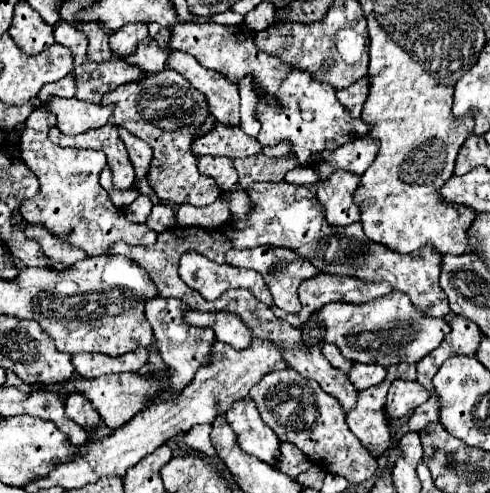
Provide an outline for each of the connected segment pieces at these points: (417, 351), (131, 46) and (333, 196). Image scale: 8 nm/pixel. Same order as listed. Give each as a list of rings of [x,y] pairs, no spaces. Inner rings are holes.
[[[392,291],[390,295],[364,305],[328,303],[316,315],[324,323],[324,343],[334,343],[346,359],[358,363],[378,363],[382,367],[396,363],[416,365],[442,343],[446,333],[450,333],[446,319],[424,315],[424,311],[420,311],[408,295],[400,291]]]
[[[128,23],[120,31],[110,35],[110,47],[118,55],[130,55],[130,51],[136,49],[136,43],[146,37],[148,37],[146,23]]]
[[[342,169],[316,183],[316,197],[326,209],[328,223],[350,225],[360,221],[360,207],[354,201],[354,191],[358,189],[358,185],[360,175]]]

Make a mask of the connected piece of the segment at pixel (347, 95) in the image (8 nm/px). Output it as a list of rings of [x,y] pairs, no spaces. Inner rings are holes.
[[[362,77],[360,81],[352,83],[350,87],[346,89],[340,89],[336,95],[340,99],[340,103],[352,113],[352,117],[360,117],[362,113],[362,105],[368,97],[368,89],[370,89],[370,77]]]

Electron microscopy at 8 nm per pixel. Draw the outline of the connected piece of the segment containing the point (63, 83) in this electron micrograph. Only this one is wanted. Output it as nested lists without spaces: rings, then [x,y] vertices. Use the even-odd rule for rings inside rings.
[[[66,75],[64,79],[60,79],[60,81],[54,81],[54,83],[48,83],[48,85],[44,85],[40,91],[38,91],[38,95],[36,95],[36,99],[38,99],[38,103],[40,105],[48,105],[48,97],[72,97],[76,93],[76,83],[72,83],[72,75]]]

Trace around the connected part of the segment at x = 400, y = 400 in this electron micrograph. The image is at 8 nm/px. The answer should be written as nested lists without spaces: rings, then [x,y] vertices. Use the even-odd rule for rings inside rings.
[[[394,381],[388,389],[388,401],[386,401],[386,415],[390,419],[398,419],[414,411],[418,405],[428,401],[430,393],[420,387],[418,381]]]

